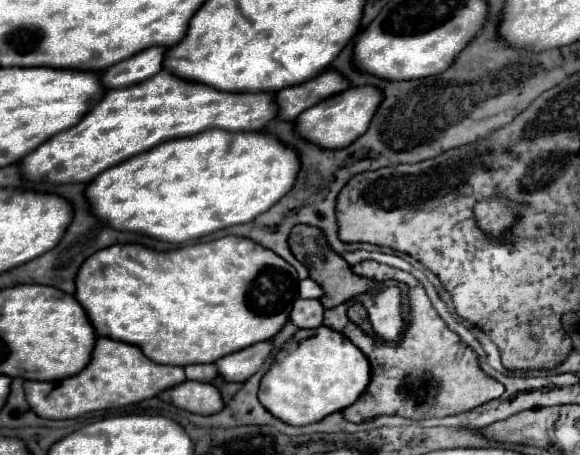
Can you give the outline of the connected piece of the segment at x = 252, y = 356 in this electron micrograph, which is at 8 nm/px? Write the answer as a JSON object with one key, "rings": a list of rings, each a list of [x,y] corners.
{"rings":[[[264,340],[260,344],[248,346],[240,352],[234,352],[234,354],[220,358],[216,362],[216,366],[228,382],[246,382],[264,364],[264,360],[272,352],[272,348],[274,348],[274,342]]]}

